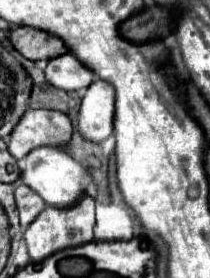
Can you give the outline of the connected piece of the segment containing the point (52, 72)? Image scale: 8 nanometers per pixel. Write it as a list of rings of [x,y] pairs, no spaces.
[[[64,53],[64,55],[50,59],[44,75],[46,75],[46,81],[50,85],[54,85],[56,89],[64,89],[64,91],[84,89],[94,81],[94,75],[90,73],[90,69],[86,69],[70,53]]]

